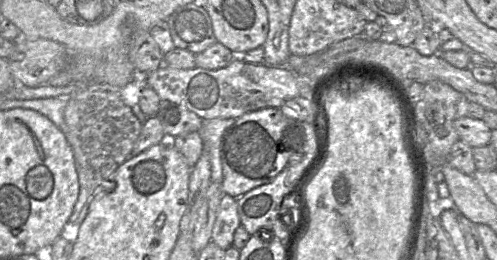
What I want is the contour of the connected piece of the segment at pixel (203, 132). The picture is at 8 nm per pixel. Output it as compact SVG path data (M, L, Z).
M235 119L203 120L199 135L203 142L203 152L208 153L211 163L211 182L221 183L223 168L220 155L221 138L226 129L232 126Z

